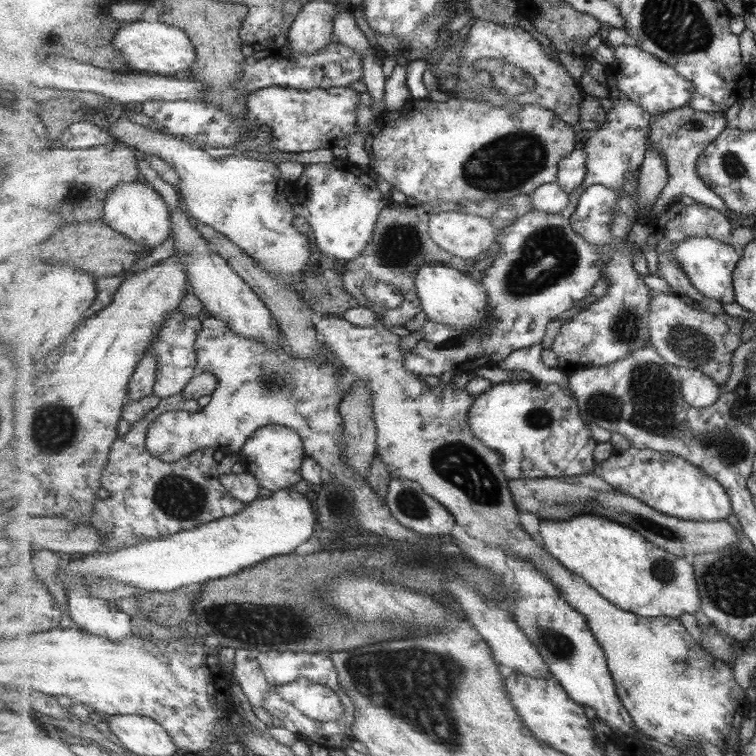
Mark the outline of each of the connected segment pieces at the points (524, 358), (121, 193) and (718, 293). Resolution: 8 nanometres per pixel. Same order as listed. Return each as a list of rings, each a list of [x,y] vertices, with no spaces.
[[[535,345],[514,351],[509,357],[497,364],[503,370],[525,370],[529,372],[531,380],[548,383],[559,383],[570,388],[567,370],[549,368],[542,360],[543,346]]]
[[[139,180],[120,184],[109,193],[104,206],[103,220],[114,230],[140,244],[145,251],[144,255],[147,255],[172,236],[172,220],[169,212],[169,206],[163,200],[163,196],[149,183]]]
[[[691,238],[681,242],[676,248],[677,261],[688,274],[689,281],[707,298],[715,298],[723,303],[736,302],[734,270],[742,256],[733,246],[720,242],[717,238]]]

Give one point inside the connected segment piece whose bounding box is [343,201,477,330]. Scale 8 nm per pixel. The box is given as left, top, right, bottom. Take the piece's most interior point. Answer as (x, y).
(402, 244)

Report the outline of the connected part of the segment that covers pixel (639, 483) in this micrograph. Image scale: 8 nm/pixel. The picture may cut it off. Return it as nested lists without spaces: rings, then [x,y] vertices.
[[[635,446],[625,450],[613,448],[610,457],[602,463],[596,463],[592,473],[604,478],[617,490],[631,494],[641,502],[677,518],[715,522],[734,514],[731,496],[721,482],[676,454],[641,450]]]

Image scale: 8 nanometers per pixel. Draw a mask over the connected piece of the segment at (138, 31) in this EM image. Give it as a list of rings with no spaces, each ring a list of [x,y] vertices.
[[[145,20],[122,24],[112,40],[114,47],[121,51],[132,72],[150,75],[181,76],[186,74],[198,59],[196,46],[189,35],[165,22],[145,22]]]

